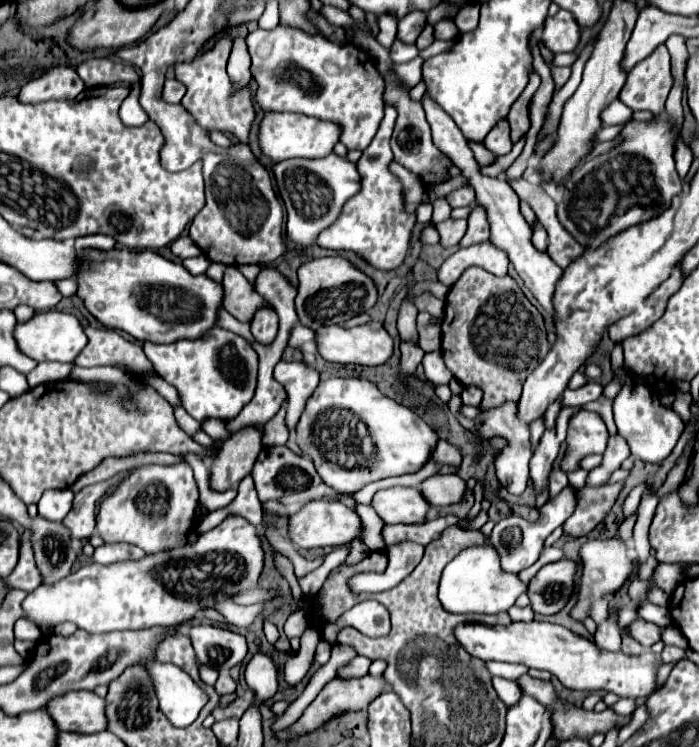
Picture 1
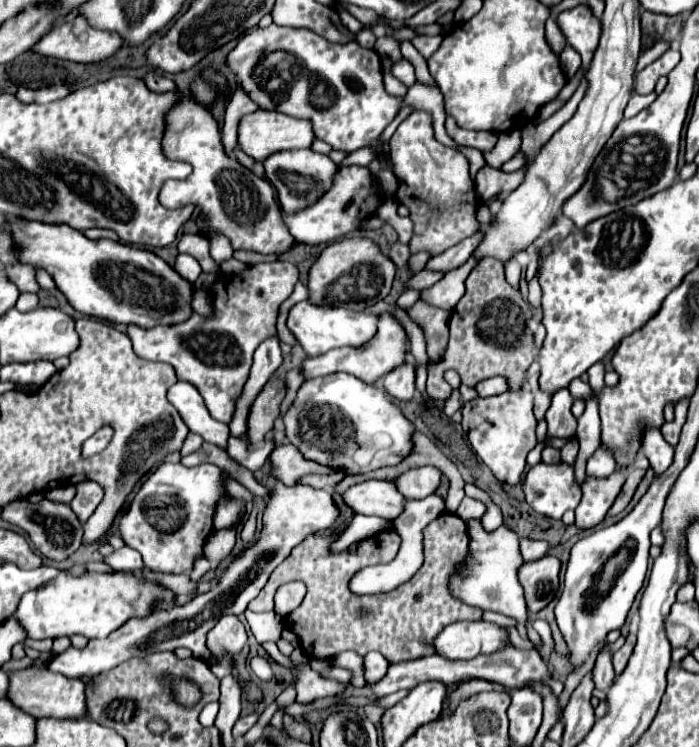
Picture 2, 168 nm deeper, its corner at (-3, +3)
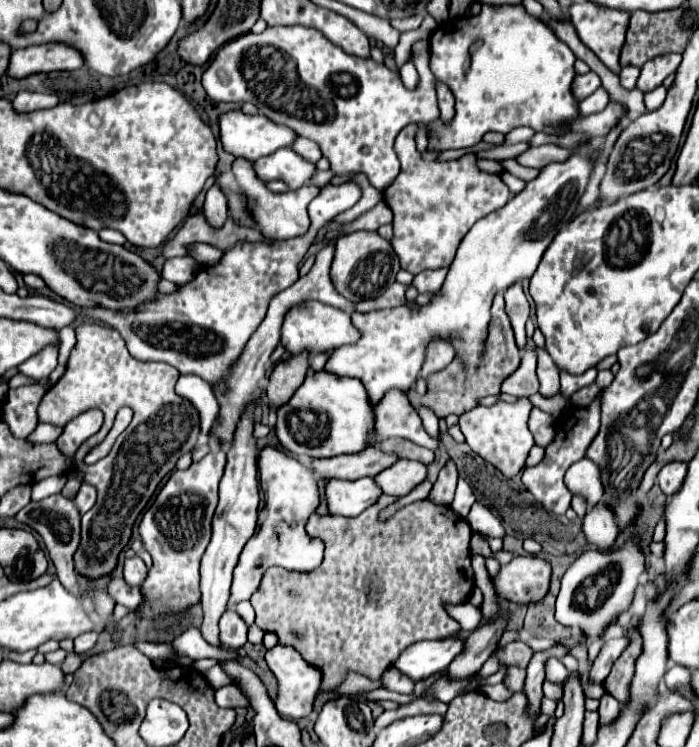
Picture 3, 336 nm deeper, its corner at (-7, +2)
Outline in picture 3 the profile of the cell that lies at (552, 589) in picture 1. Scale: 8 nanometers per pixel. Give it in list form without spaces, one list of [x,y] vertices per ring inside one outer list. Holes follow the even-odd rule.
[[[514,556],[490,580],[494,582],[494,592],[508,602],[536,602],[548,592],[550,564],[536,556]]]

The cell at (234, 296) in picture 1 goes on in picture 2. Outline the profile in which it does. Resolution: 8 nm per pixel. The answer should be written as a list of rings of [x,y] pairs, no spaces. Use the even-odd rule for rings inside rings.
[[[302,301],[290,309],[288,329],[294,333],[294,337],[304,347],[308,357],[316,357],[316,355],[324,355],[330,349],[338,349],[338,347],[362,347],[378,331],[378,315],[364,313],[364,311],[356,313],[356,311],[340,309],[340,307],[324,309],[308,301]]]

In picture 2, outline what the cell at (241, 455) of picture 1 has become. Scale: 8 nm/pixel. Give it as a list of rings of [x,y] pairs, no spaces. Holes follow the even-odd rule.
[[[268,381],[264,389],[258,393],[250,407],[250,415],[246,421],[246,441],[250,445],[258,445],[266,439],[266,435],[272,431],[274,421],[280,415],[280,403],[286,395],[286,387],[282,381]]]

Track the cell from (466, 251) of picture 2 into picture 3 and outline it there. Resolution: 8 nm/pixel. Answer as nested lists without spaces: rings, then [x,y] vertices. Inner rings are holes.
[[[442,268],[442,270],[424,270],[424,272],[414,276],[412,286],[418,290],[418,294],[436,292],[442,286],[442,282],[444,282],[446,272],[448,272],[448,268]]]

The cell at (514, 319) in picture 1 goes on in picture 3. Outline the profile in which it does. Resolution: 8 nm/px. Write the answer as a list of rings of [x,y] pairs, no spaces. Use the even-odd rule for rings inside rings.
[[[498,294],[494,298],[492,304],[492,320],[490,320],[490,332],[488,332],[488,340],[486,340],[486,358],[482,360],[482,366],[478,368],[478,372],[464,376],[462,366],[454,360],[446,370],[434,374],[428,382],[428,392],[424,398],[411,398],[410,402],[416,410],[419,408],[430,408],[438,418],[446,418],[450,414],[462,416],[466,410],[472,410],[474,406],[478,406],[478,402],[486,396],[492,394],[500,394],[500,386],[502,382],[516,372],[516,368],[520,366],[520,350],[514,342],[514,332],[510,326],[510,320],[504,312],[504,296]]]

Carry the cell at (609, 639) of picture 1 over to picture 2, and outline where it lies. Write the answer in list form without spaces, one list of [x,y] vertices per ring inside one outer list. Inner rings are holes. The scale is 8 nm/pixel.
[[[602,649],[598,653],[598,659],[592,669],[592,679],[596,683],[596,689],[608,691],[614,681],[614,669],[612,669],[612,653],[608,649]]]

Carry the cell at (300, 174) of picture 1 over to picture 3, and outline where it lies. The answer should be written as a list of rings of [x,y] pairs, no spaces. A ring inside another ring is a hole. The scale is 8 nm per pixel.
[[[292,148],[276,150],[274,154],[260,158],[252,164],[256,176],[262,182],[270,180],[282,180],[290,186],[290,190],[296,190],[304,184],[308,184],[310,176],[316,172],[314,164],[306,162],[302,156],[298,156]]]

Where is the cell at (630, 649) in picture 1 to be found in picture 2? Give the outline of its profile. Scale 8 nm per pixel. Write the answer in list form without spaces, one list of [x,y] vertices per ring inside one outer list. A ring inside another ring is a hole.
[[[628,635],[626,637],[626,643],[614,653],[614,673],[616,673],[616,677],[620,677],[620,673],[626,669],[628,659],[630,659],[632,649],[634,649],[634,641],[636,641],[636,637],[634,635]]]

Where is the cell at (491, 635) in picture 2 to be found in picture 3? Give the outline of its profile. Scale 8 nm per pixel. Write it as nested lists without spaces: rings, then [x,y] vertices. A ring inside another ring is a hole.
[[[454,638],[418,642],[408,646],[408,650],[400,654],[392,668],[406,674],[410,680],[418,682],[446,670],[448,664],[462,652],[462,648],[464,642]]]

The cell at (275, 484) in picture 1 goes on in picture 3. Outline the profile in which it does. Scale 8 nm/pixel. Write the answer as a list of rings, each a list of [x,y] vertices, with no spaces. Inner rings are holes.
[[[370,446],[368,450],[362,450],[358,454],[342,454],[328,460],[314,460],[312,470],[322,474],[324,480],[358,480],[390,468],[396,460],[398,456],[394,452],[382,452],[378,446]]]

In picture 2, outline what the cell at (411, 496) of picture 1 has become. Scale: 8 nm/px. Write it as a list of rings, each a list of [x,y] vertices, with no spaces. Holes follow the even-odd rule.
[[[378,479],[354,485],[344,493],[344,503],[352,507],[354,513],[376,515],[388,521],[394,521],[402,513],[404,501],[406,499],[398,493],[398,487],[392,481]]]

